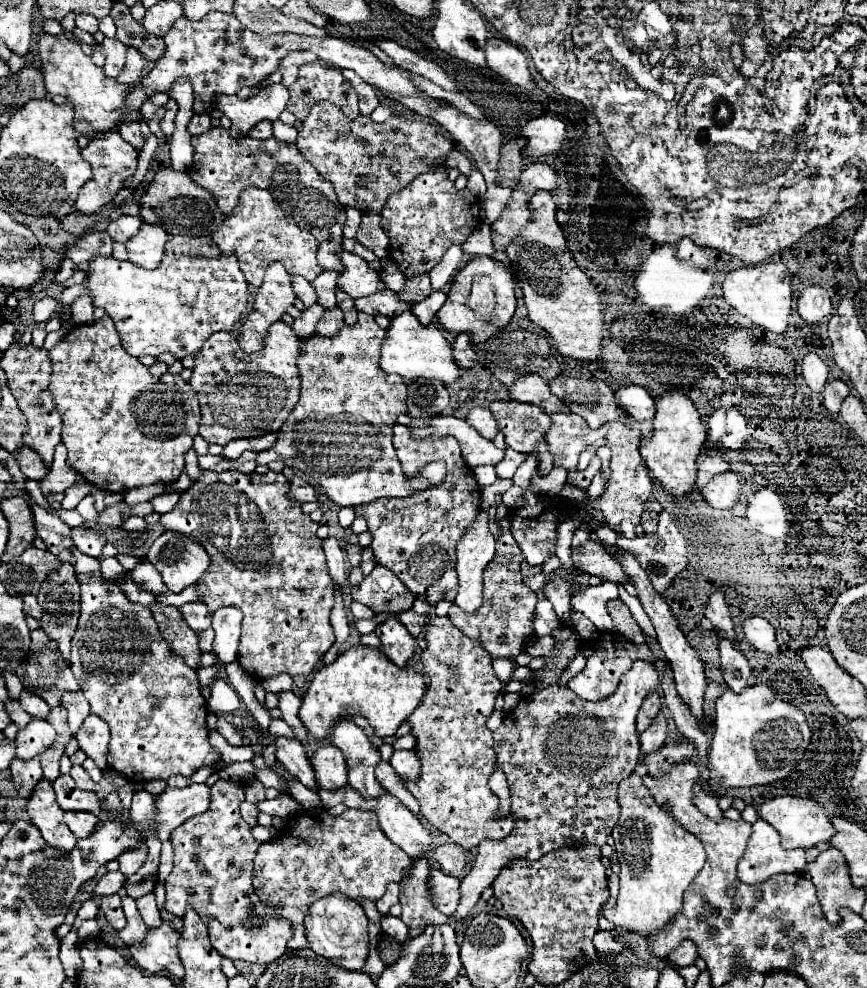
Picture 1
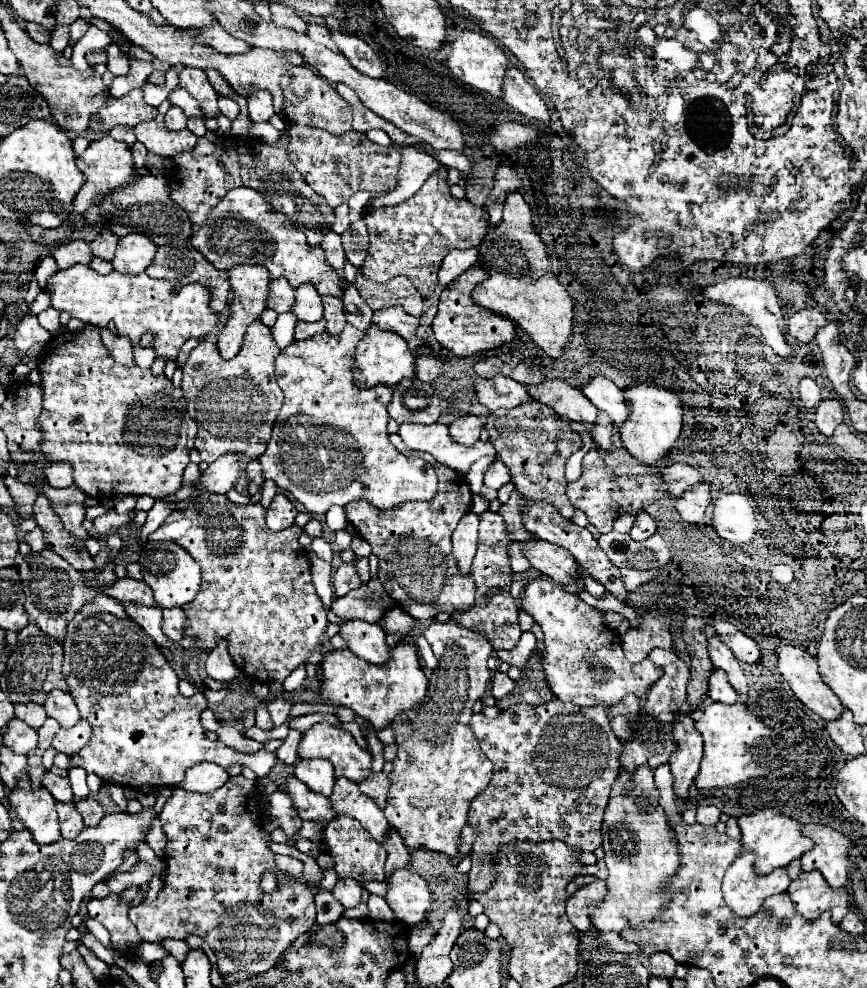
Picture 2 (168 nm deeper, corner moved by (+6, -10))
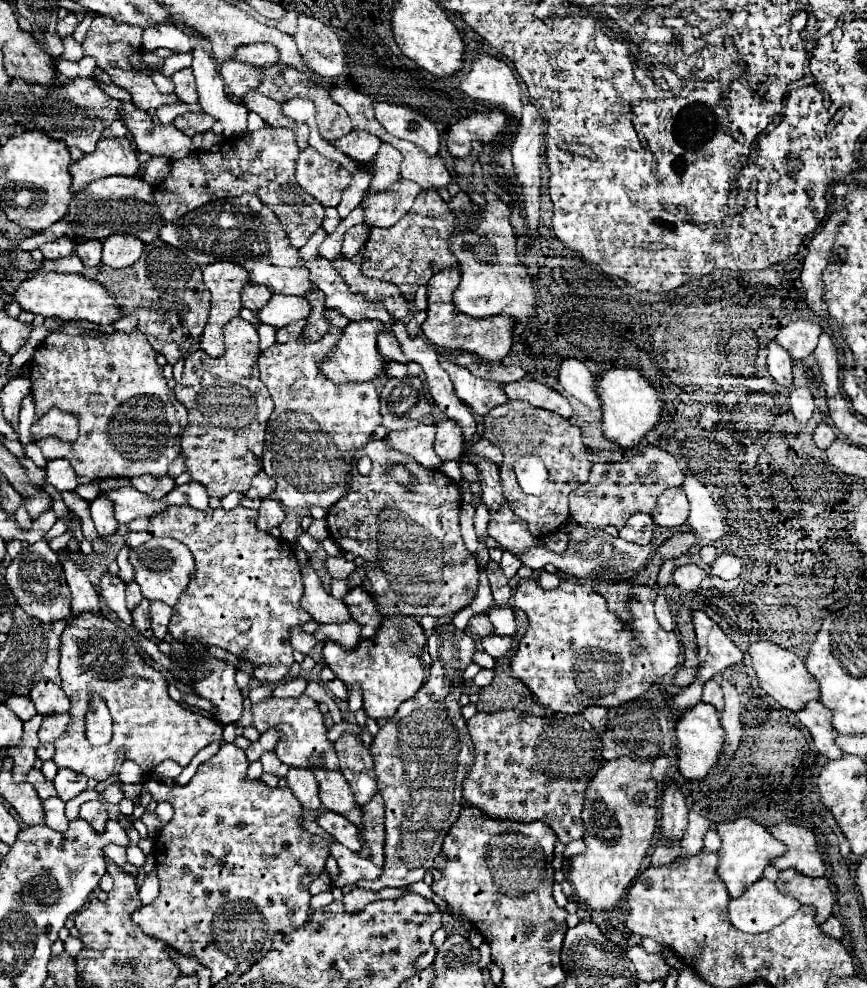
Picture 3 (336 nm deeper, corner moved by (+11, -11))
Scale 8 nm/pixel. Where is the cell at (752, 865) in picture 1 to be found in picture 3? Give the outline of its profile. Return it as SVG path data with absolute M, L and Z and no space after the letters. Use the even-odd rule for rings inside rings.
M759 878L745 890L741 896L731 898L727 910L743 910L737 914L737 924L743 926L747 932L753 926L753 912L745 910L755 910L755 932L767 932L775 926L779 926L783 920L793 916L799 908L799 900L787 898L779 894L775 882L767 878Z

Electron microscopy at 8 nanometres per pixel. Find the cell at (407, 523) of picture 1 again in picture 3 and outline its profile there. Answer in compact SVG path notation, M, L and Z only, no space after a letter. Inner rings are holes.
M377 438L367 448L361 448L357 452L359 458L371 458L371 472L367 476L359 474L357 468L353 468L353 480L351 490L343 500L339 500L327 514L327 528L331 538L337 542L337 546L345 552L353 552L355 556L365 558L365 570L371 580L371 596L379 604L379 610L383 616L453 616L465 606L469 606L477 594L477 560L471 552L467 552L461 534L459 534L459 508L461 508L461 490L459 484L455 484L451 478L447 478L441 470L429 470L417 464L415 460L409 462L411 470L417 476L417 484L413 490L399 488L395 482L383 482L383 466L389 462L401 462L401 452L391 448L387 438Z

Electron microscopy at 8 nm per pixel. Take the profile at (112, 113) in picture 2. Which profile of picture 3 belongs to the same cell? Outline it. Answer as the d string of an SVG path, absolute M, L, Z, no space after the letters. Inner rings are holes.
M75 78L63 84L63 88L55 88L47 94L43 102L43 112L37 112L33 128L47 130L51 138L63 140L67 146L77 146L85 154L95 152L97 140L101 132L113 122L119 120L121 102L107 96L91 78Z

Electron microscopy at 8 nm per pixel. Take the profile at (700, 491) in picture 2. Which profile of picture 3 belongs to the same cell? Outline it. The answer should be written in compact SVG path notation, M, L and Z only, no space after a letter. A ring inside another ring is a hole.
M681 486L669 488L667 492L663 492L659 496L657 508L653 512L655 524L675 528L675 526L685 524L687 516L689 516L689 502L687 502L687 496Z

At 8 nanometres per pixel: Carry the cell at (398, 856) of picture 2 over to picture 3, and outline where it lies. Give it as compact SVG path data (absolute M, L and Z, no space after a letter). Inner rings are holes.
M379 794L373 796L371 804L363 806L365 824L363 824L363 838L371 848L371 860L377 866L385 864L385 808Z

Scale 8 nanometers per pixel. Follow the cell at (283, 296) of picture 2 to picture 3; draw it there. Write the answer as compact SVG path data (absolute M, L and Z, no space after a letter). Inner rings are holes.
M247 284L247 288L243 288L243 306L253 312L259 312L269 298L271 298L271 290L267 286Z

